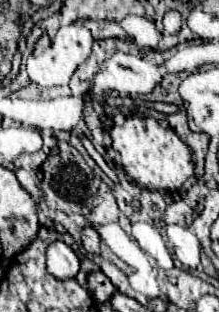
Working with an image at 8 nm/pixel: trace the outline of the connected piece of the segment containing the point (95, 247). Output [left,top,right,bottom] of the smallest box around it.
[82,225,100,253]

